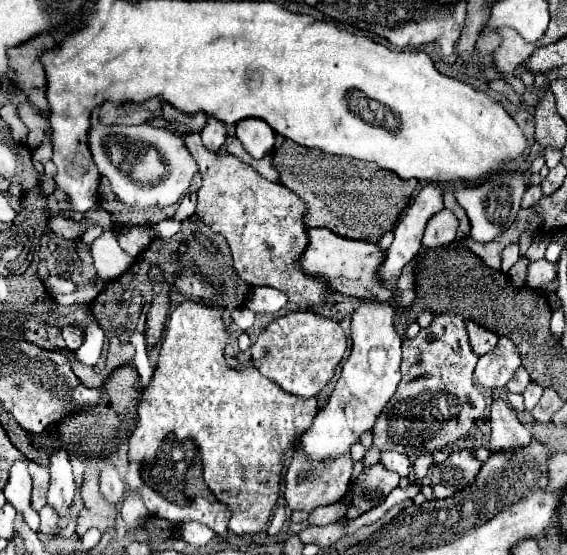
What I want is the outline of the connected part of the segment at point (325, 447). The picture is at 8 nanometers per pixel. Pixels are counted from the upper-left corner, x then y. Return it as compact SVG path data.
M368 302L352 314L352 352L342 366L340 380L336 382L328 404L316 414L310 430L300 438L298 444L312 460L328 460L346 454L362 432L372 430L374 420L396 392L400 382L402 338L394 330L394 316L396 302Z

